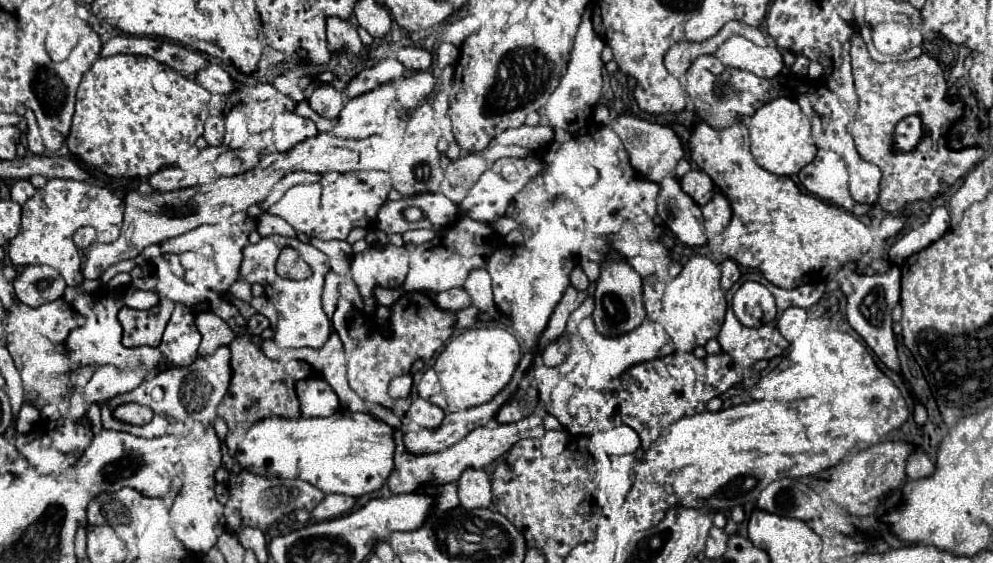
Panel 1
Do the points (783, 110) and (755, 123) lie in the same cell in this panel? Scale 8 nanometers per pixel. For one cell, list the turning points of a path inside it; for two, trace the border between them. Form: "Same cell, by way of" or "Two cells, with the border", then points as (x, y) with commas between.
Same cell, by way of (769, 117)

